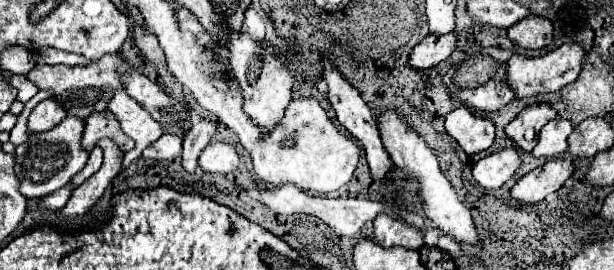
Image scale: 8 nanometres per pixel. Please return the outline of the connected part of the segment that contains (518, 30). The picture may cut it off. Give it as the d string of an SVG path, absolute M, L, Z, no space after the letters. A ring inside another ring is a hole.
M526 16L508 28L508 38L520 48L540 50L552 42L552 22L542 16Z

